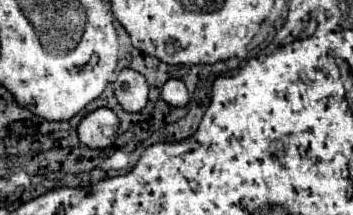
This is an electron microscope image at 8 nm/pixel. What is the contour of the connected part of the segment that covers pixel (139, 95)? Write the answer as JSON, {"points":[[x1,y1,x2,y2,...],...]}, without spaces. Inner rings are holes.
{"points":[[122,69,114,81,114,95,126,111,138,113,148,101,148,83,142,73,134,69]]}

